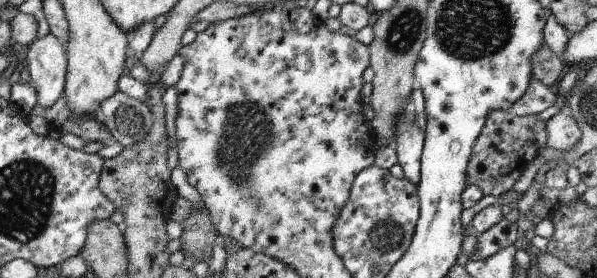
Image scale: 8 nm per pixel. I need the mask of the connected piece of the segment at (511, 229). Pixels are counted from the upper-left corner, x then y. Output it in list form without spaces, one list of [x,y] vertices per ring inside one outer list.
[[[503,217],[500,222],[491,226],[487,231],[477,234],[476,250],[470,260],[478,261],[495,255],[499,250],[512,246],[519,238],[520,230],[516,223]]]

